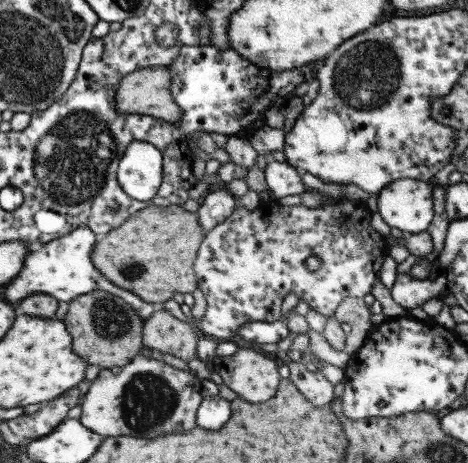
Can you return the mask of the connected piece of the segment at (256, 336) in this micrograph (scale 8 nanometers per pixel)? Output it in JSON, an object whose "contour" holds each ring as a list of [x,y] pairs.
{"contour":[[[280,317],[277,321],[250,321],[240,327],[237,336],[241,341],[258,344],[277,344],[288,337],[290,330],[288,324]]]}

